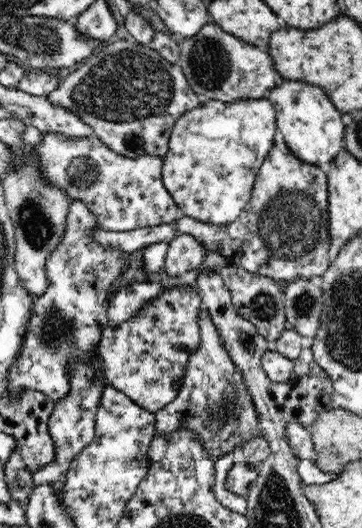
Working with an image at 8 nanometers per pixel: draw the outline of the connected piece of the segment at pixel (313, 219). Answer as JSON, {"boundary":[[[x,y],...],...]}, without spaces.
{"boundary":[[[277,133],[274,146],[258,169],[248,204],[235,221],[215,225],[183,215],[169,223],[163,223],[163,225],[128,232],[110,232],[99,229],[94,235],[94,240],[100,244],[118,247],[126,253],[131,253],[154,243],[171,241],[180,235],[191,235],[197,239],[197,242],[205,246],[205,250],[215,251],[227,258],[232,265],[241,266],[251,273],[266,275],[275,281],[290,282],[297,278],[317,279],[327,269],[327,253],[331,247],[331,240],[327,236],[327,187],[325,168],[309,165],[299,160],[291,153],[285,140],[283,141],[283,135]]]}

